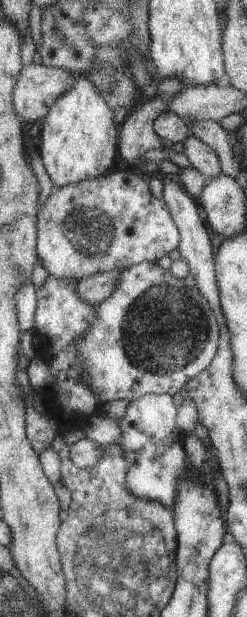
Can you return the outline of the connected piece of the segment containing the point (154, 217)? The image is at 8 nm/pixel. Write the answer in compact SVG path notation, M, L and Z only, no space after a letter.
M128 170L106 172L100 178L55 188L38 211L37 259L49 275L60 279L79 280L106 271L128 269L140 262L155 262L177 247L180 239L180 230L163 200L153 195L138 172Z

